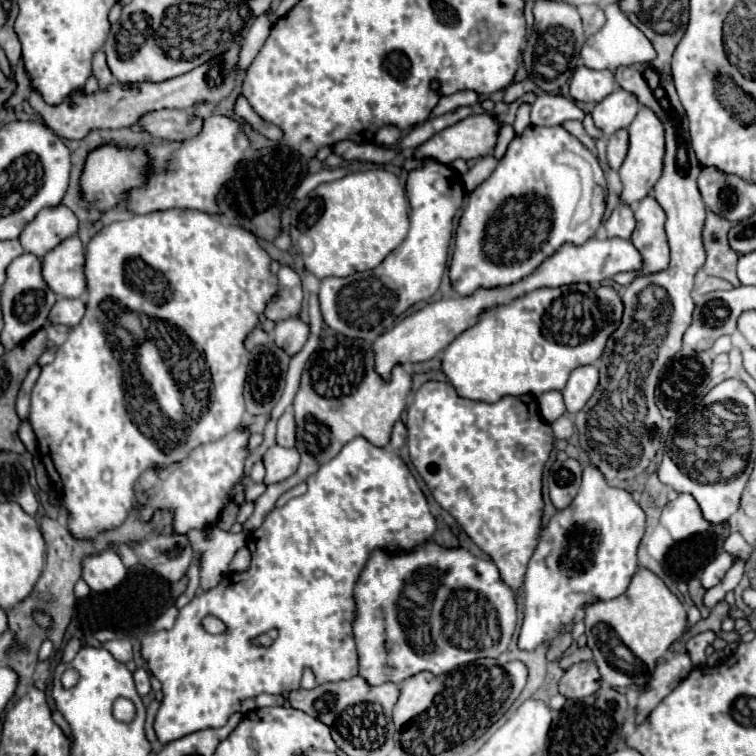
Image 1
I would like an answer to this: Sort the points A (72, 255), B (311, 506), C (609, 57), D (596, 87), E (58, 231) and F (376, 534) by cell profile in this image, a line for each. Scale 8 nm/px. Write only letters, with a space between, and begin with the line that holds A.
A
B F
C
D
E

